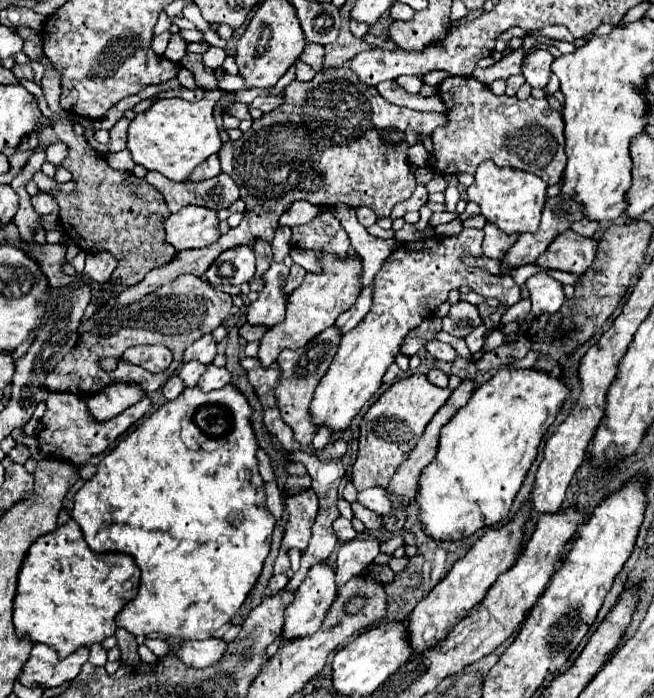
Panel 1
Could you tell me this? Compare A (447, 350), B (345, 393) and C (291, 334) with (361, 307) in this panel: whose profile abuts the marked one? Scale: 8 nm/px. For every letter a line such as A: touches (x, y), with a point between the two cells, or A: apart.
A: apart
B: touches (367, 311)
C: touches (349, 307)

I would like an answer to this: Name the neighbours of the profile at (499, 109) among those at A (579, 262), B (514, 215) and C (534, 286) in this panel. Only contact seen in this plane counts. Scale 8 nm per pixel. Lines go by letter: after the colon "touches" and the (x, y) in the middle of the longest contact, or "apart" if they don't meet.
A: apart
B: touches (513, 168)
C: apart

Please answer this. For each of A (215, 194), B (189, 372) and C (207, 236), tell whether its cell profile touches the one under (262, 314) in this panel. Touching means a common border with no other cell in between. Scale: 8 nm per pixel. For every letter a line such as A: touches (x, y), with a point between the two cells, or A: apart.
A: apart
B: apart
C: apart

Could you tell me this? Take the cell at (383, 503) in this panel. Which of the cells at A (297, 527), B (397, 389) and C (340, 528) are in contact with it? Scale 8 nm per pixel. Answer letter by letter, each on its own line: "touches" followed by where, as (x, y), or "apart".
A: apart
B: touches (373, 487)
C: apart

